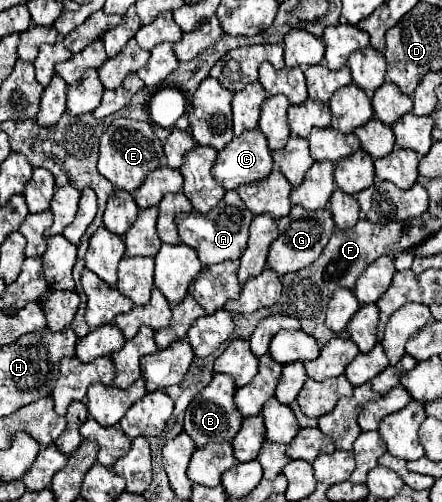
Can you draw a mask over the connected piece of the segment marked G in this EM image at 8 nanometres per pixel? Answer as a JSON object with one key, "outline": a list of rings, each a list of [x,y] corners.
{"outline":[[[293,206],[289,216],[279,220],[279,238],[271,244],[267,266],[277,274],[289,274],[311,266],[327,246],[333,230],[335,230],[333,214],[327,208],[305,210],[301,206]]]}

